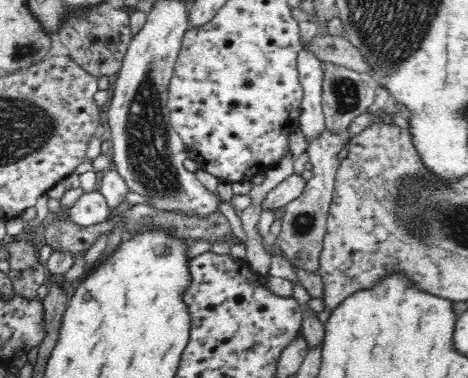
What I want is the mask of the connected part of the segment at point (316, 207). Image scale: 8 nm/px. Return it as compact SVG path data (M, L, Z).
M325 130L316 140L308 145L308 157L313 167L306 177L303 191L286 205L283 215L283 227L277 238L277 244L285 252L285 256L293 262L293 266L307 271L318 271L320 256L323 250L323 239L326 235L327 217L333 199L336 173L340 164L339 152L347 144L342 135Z

